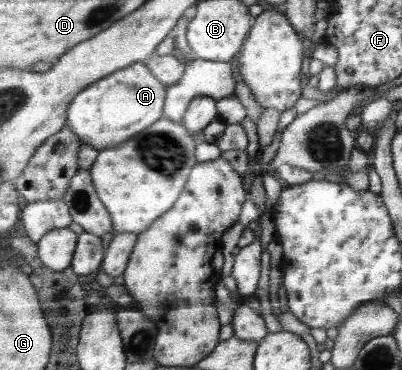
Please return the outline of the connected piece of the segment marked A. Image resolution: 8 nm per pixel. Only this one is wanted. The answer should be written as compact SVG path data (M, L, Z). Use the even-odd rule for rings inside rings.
M140 62L102 78L77 95L70 107L68 126L87 145L97 149L117 147L160 122L164 118L167 101L168 87L152 73L148 65Z

